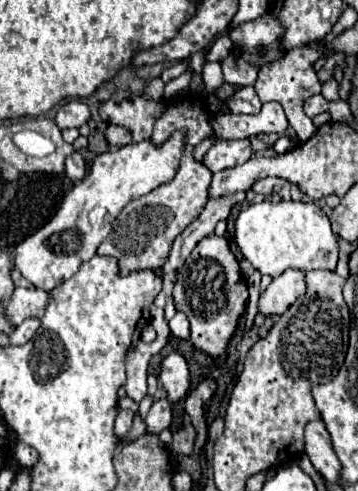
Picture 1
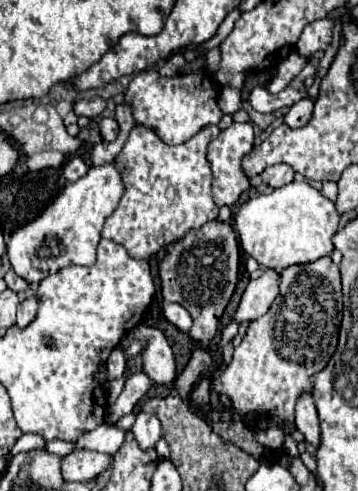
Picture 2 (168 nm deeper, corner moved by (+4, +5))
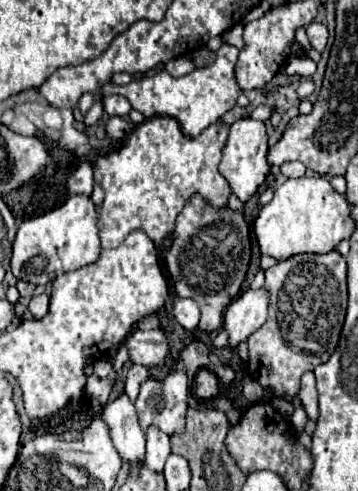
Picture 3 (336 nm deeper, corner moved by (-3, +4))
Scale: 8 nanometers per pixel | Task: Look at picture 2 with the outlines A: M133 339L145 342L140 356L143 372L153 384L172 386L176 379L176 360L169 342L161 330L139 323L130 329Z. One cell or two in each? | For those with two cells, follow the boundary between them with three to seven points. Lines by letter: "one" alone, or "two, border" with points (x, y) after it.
A: one

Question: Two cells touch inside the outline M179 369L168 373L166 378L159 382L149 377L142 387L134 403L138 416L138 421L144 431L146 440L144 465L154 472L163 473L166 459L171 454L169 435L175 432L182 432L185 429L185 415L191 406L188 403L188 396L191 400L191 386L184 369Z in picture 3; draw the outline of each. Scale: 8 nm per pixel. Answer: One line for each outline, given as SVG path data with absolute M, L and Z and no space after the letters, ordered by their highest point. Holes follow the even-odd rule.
M179 369L168 373L166 378L159 382L156 379L149 377L142 387L140 387L140 393L134 403L138 416L138 421L142 429L147 426L157 426L165 434L171 435L175 432L182 432L185 429L185 415L187 409L191 406L191 402L188 403L188 396L191 400L191 386L187 379L187 375L184 369Z
M154 425L143 431L146 440L143 463L149 470L163 473L166 459L171 454L170 437Z

